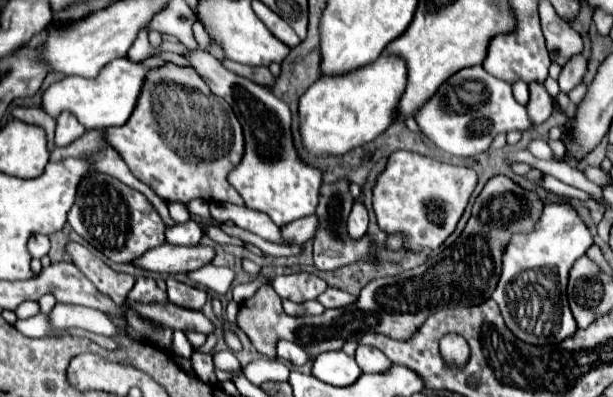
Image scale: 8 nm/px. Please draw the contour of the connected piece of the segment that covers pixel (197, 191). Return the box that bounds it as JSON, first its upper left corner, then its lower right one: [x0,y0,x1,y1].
[103,61,245,205]

